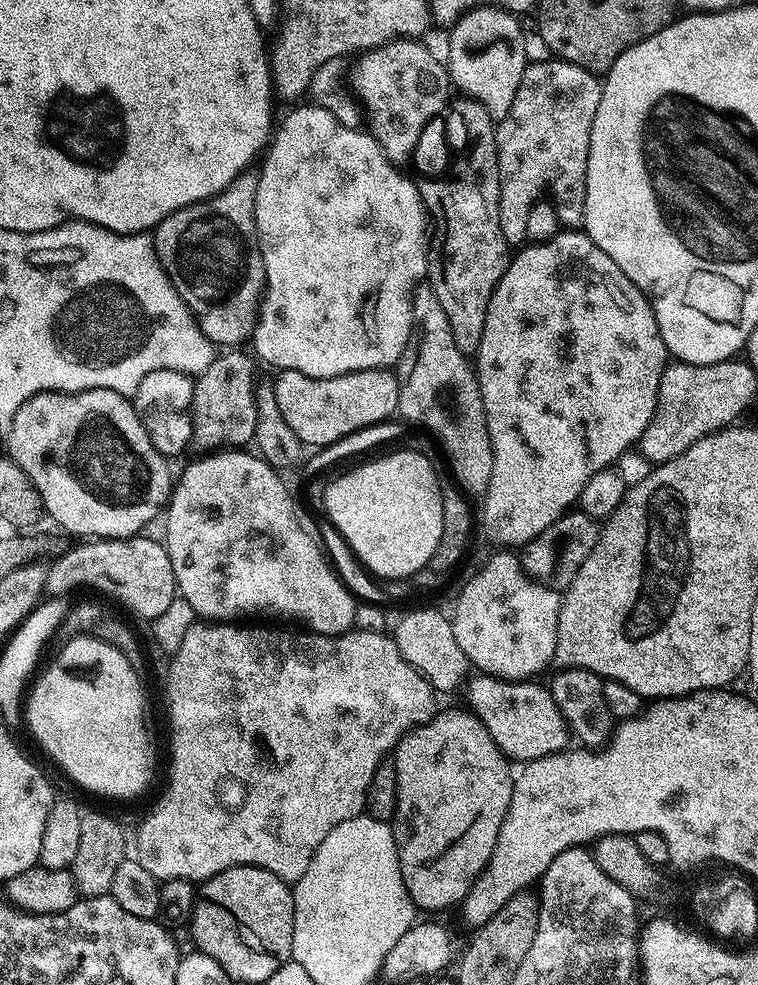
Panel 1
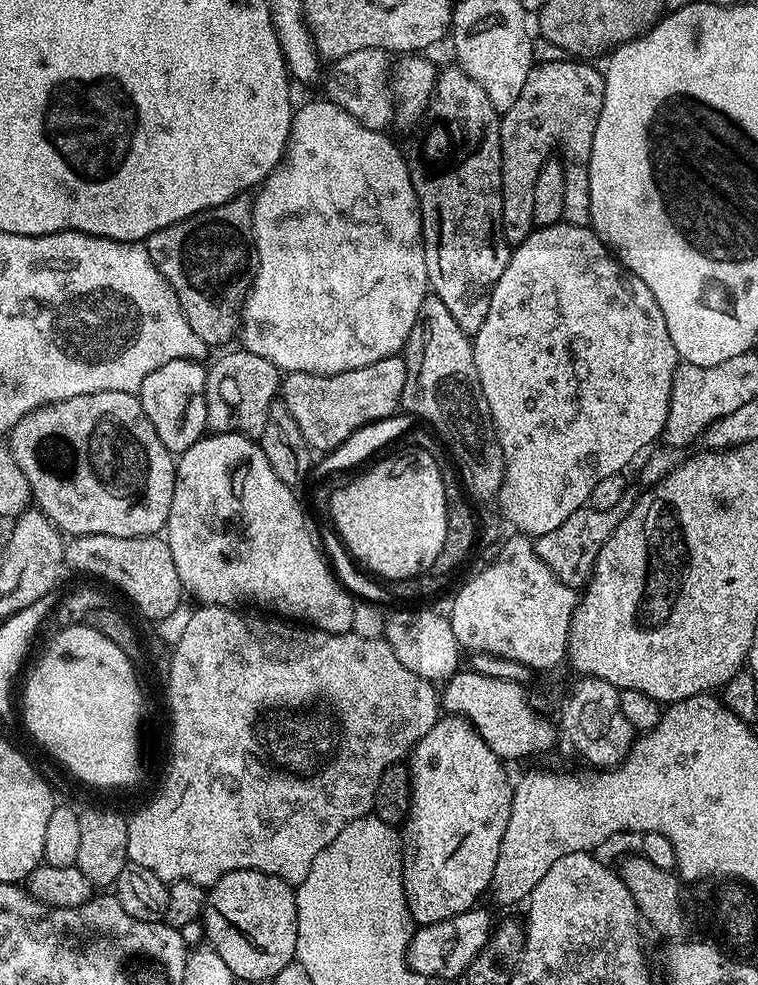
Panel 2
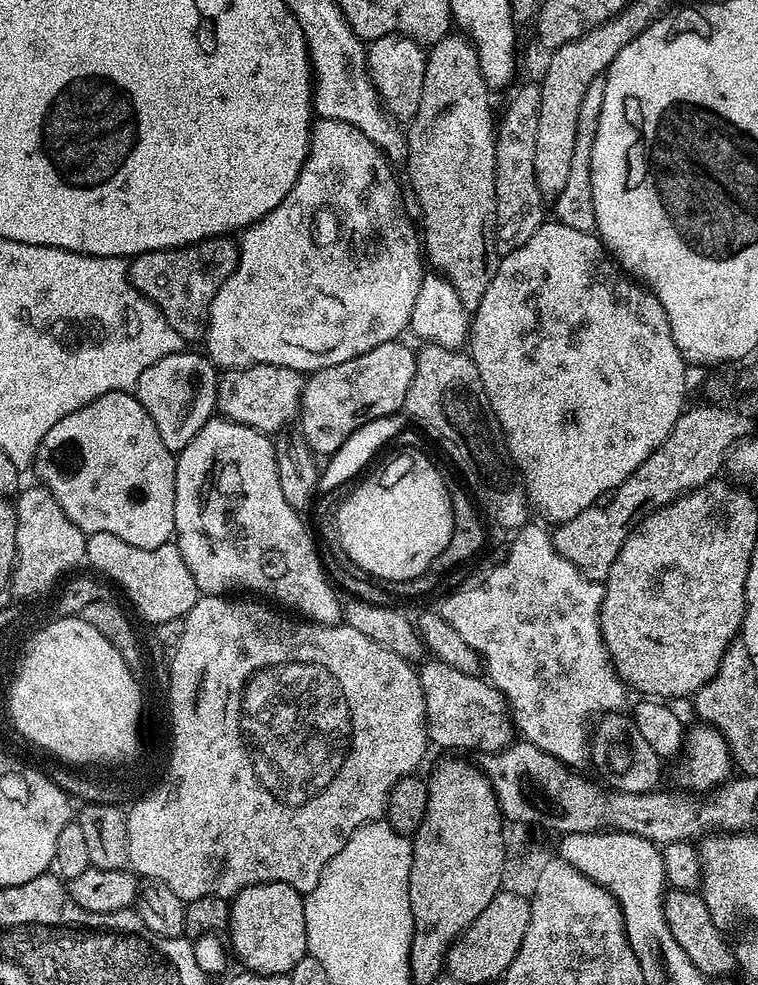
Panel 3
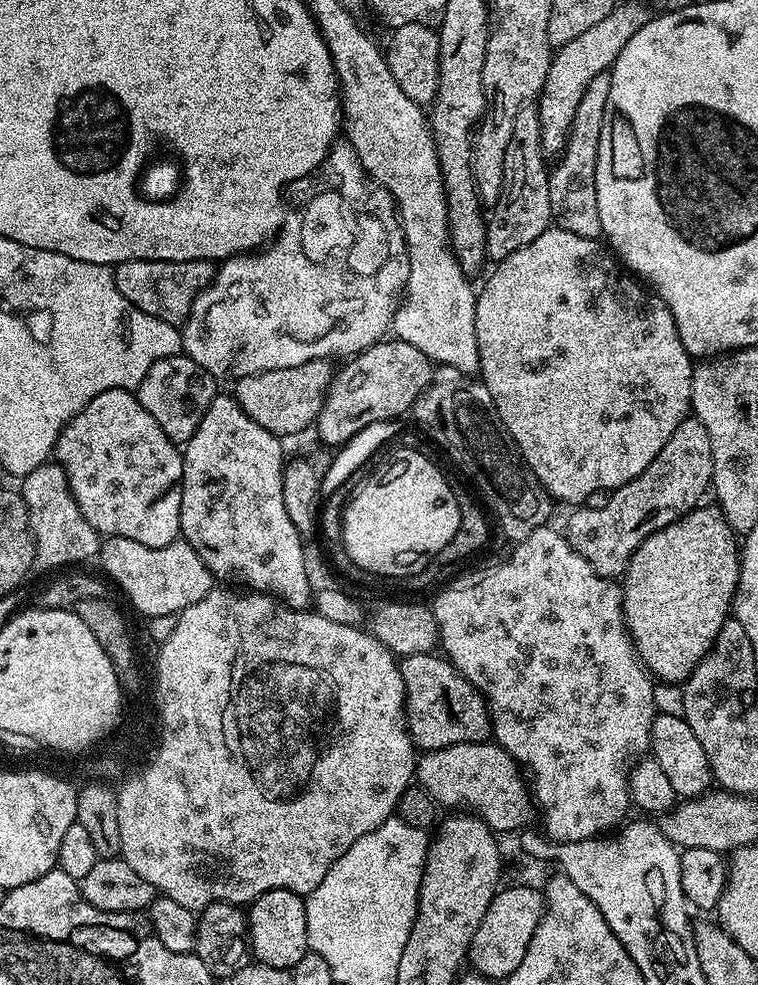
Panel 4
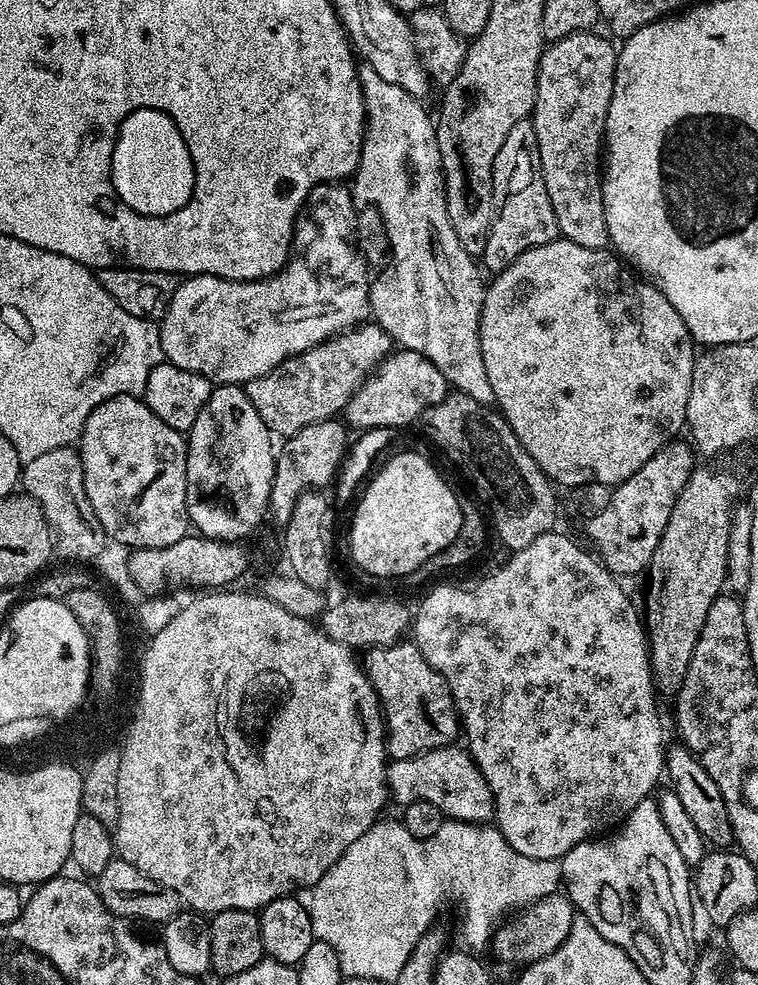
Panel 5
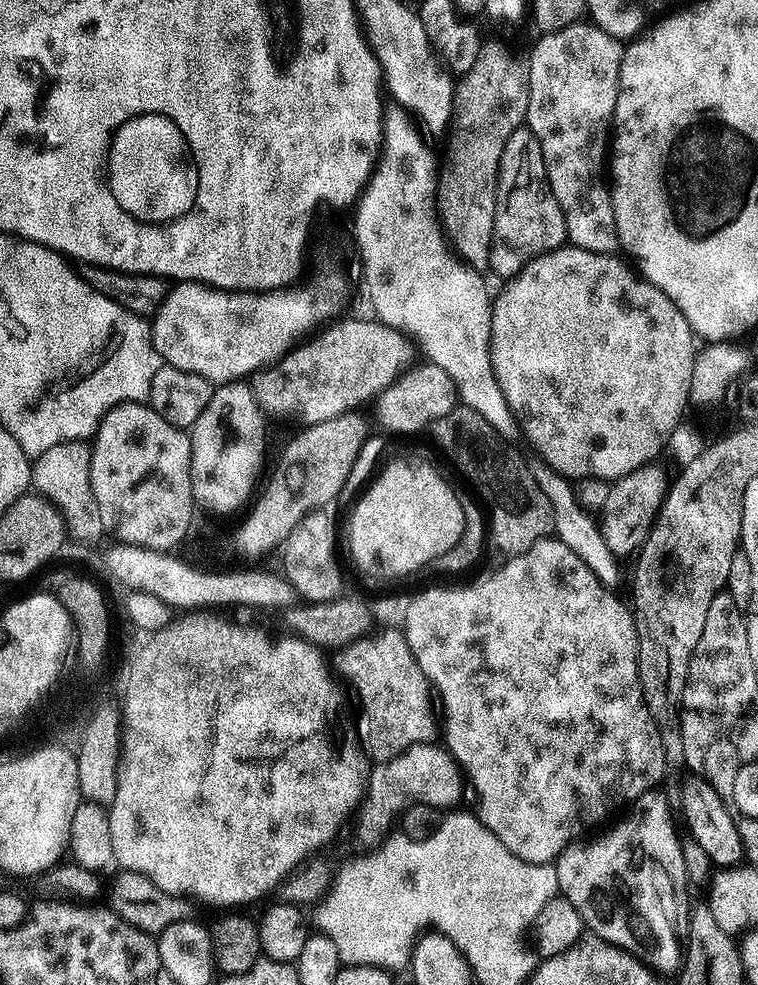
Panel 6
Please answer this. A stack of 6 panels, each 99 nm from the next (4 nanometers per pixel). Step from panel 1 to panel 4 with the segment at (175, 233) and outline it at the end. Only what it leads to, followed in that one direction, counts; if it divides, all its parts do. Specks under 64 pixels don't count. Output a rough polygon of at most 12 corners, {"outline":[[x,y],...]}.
{"outline":[[127,260],[118,290],[138,310],[183,325],[216,278],[211,260]]}

